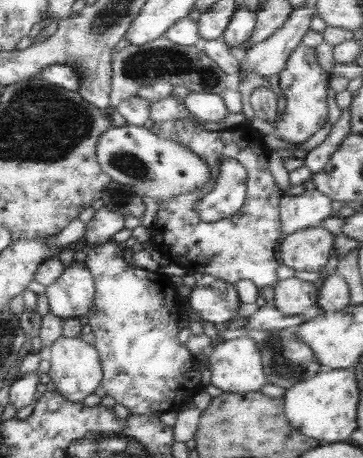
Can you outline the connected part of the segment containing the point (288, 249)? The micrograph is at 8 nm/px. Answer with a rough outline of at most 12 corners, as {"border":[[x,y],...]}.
{"border":[[321,226],[280,240],[280,261],[295,271],[324,267],[333,235]]}

